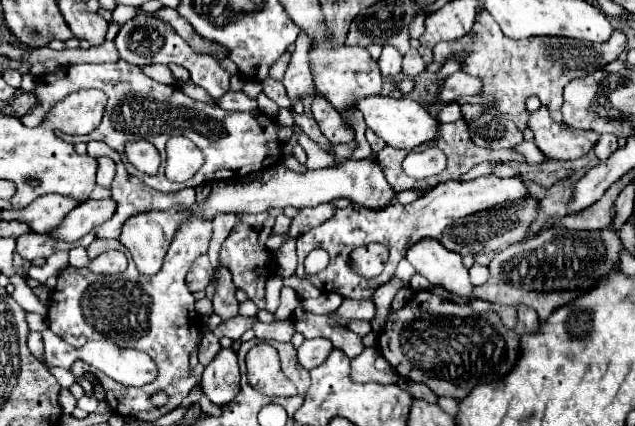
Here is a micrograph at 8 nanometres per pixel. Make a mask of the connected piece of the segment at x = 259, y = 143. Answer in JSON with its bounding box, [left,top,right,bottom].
[21,61,281,191]

